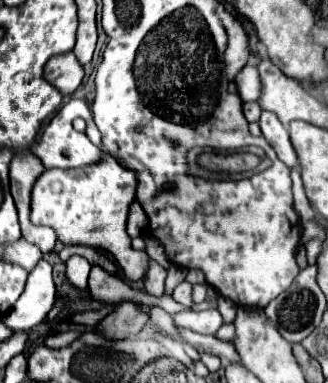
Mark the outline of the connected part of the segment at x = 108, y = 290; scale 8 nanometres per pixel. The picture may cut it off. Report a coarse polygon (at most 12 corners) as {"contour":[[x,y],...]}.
{"contour":[[90,271],[88,291],[94,301],[158,305],[170,315],[186,311],[172,297],[152,297],[136,291],[120,277]]}

